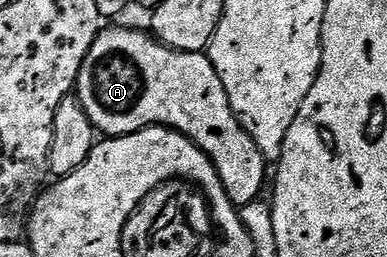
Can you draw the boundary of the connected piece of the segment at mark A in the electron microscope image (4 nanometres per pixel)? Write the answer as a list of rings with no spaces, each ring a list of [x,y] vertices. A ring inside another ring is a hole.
[[[117,26],[114,30],[105,28],[91,44],[91,52],[87,52],[77,77],[75,97],[83,104],[93,129],[98,135],[110,138],[122,138],[148,126],[167,126],[170,130],[177,130],[211,160],[234,206],[240,208],[258,201],[262,197],[261,189],[267,186],[265,157],[259,152],[255,140],[251,140],[239,124],[223,88],[223,80],[215,72],[208,53],[189,54],[185,50],[172,50],[146,31],[145,34],[141,30],[128,30],[125,26]]]

